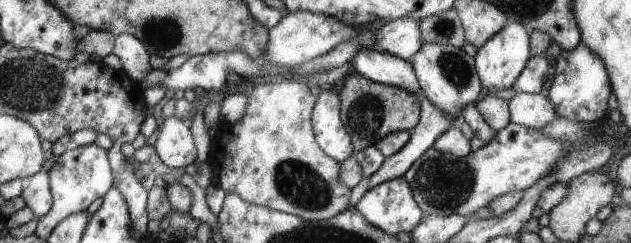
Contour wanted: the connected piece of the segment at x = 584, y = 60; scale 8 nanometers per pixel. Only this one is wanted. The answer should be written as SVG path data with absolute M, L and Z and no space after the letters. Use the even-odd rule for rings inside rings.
M581 42L570 51L561 51L555 60L554 79L544 93L555 105L559 117L590 124L606 117L607 101L612 92L606 63L594 50Z

